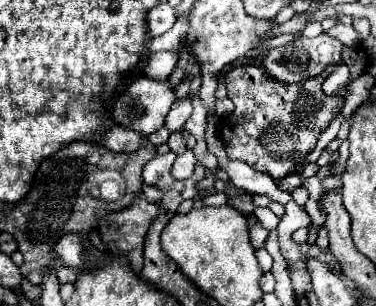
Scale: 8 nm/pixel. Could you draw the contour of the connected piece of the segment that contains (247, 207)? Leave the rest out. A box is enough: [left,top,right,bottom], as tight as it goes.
[228,193,254,213]

